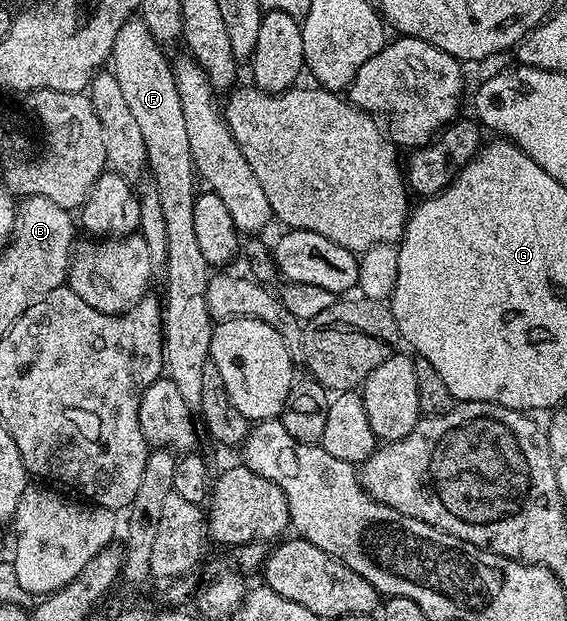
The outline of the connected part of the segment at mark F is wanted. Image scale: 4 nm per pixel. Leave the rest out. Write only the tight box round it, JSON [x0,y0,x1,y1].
[110,18,214,409]

